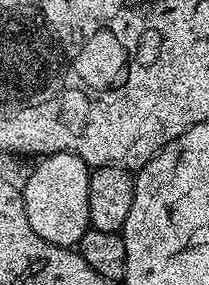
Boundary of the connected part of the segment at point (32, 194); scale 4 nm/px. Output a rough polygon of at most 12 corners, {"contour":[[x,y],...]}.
{"contour":[[36,162],[23,184],[31,231],[73,247],[89,228],[90,166]]}

